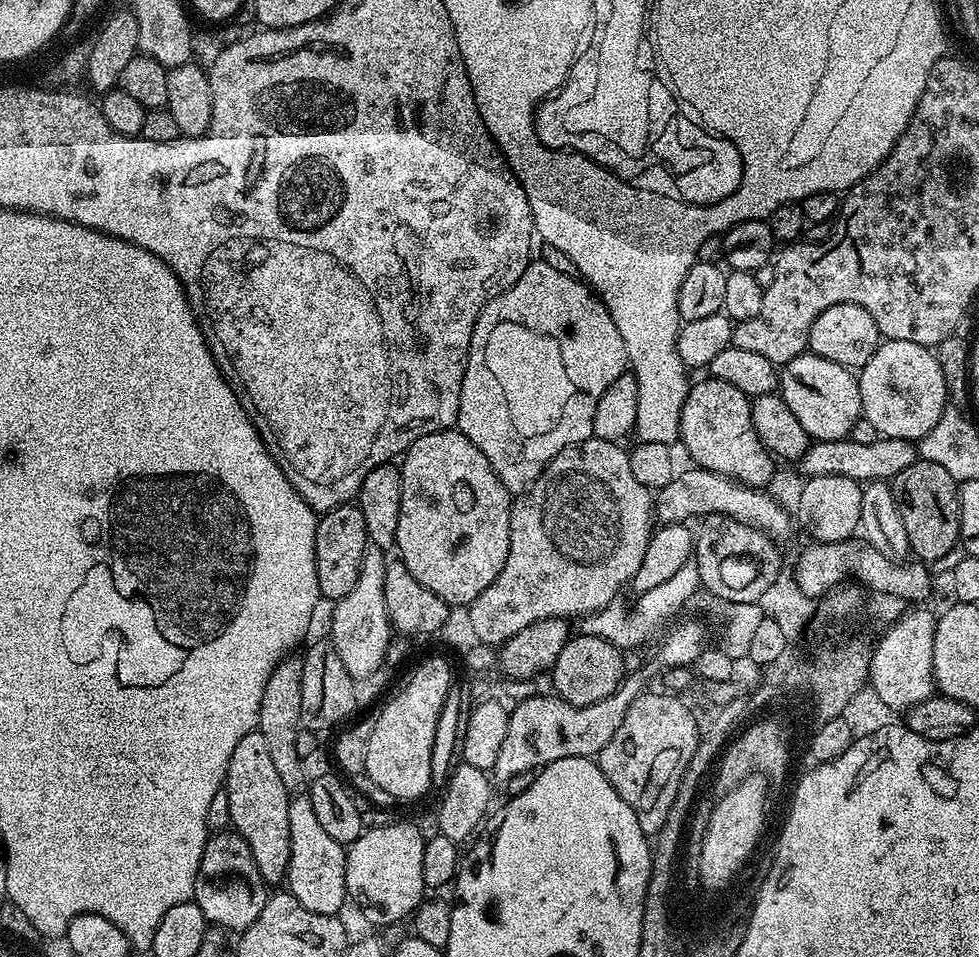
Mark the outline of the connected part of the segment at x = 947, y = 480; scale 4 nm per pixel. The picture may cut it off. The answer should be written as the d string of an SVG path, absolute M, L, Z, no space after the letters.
M917 458L913 464L906 466L890 481L897 512L901 515L902 524L906 528L906 537L909 538L911 555L920 562L933 562L948 556L952 547L961 543L960 538L960 490L958 481L946 469L929 460Z

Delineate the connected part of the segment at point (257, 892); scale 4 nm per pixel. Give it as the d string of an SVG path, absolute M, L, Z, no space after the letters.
M235 830L209 835L202 850L202 862L198 866L194 893L196 904L208 919L209 925L233 934L245 932L254 922L254 918L262 914L262 906L266 906L269 895L269 885L265 884L250 854L250 846L246 846L243 838Z

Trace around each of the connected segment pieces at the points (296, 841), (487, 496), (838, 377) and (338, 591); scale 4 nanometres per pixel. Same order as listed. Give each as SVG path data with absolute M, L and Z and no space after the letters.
M296 794L289 799L290 810L290 862L288 863L288 875L286 877L287 891L292 893L306 910L314 910L314 914L326 914L335 916L342 909L342 904L349 899L348 887L346 886L346 862L348 854L345 845L334 842L326 829L318 823L314 814L314 806L306 794Z
M458 430L418 438L399 461L402 510L398 514L398 559L450 606L467 606L498 578L510 554L513 497L486 462L486 454Z
M810 350L779 369L778 394L813 441L851 437L852 428L862 418L857 373L846 366L838 366L838 362L830 362L830 358L816 356Z
M355 503L340 504L317 519L314 562L318 570L318 590L325 601L341 600L354 590L362 570L362 558L369 546L366 518L362 518L362 510Z

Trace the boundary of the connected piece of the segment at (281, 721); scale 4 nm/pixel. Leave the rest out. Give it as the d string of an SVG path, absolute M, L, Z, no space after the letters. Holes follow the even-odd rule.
M289 654L280 661L266 682L266 690L262 690L262 706L258 730L262 738L266 738L266 746L270 749L270 758L278 770L278 778L282 778L282 786L290 790L305 787L304 766L306 760L298 756L297 739L302 729L302 672L303 659L299 655ZM301 787L301 788L300 788Z

